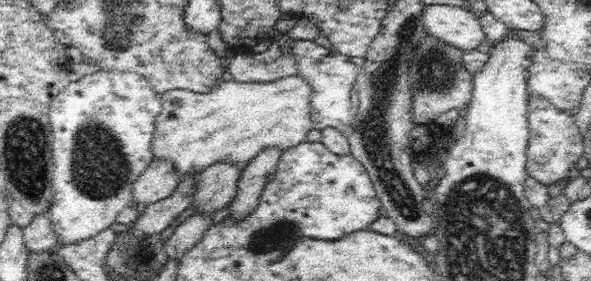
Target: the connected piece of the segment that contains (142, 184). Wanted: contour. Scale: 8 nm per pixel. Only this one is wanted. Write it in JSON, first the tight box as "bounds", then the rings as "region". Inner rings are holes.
{"bounds":[133,158,181,205],"region":[[[153,158],[133,182],[133,200],[149,205],[165,199],[174,192],[181,180],[175,164],[165,158]]]}

